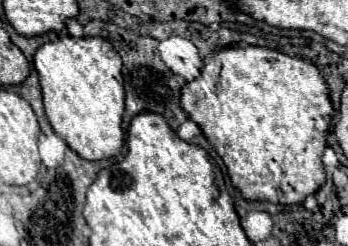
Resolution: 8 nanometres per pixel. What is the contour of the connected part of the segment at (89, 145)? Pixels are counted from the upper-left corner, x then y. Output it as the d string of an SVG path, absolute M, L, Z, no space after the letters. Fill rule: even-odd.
M60 35L38 47L34 55L46 117L72 151L84 159L116 157L124 145L124 81L122 59L114 45L102 37L70 37Z

